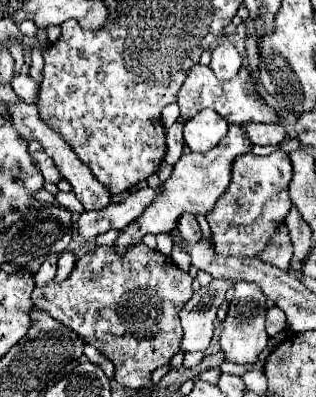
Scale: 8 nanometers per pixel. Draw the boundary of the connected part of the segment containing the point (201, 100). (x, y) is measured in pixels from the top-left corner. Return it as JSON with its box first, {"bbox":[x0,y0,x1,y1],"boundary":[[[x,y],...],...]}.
{"bbox":[177,64,281,124],"boundary":[[[195,64],[189,74],[187,74],[187,80],[185,84],[181,86],[179,90],[179,96],[177,96],[177,104],[179,104],[179,118],[183,120],[189,120],[193,118],[197,112],[201,112],[203,108],[211,108],[215,112],[219,112],[219,116],[223,116],[229,124],[245,124],[245,122],[263,122],[263,124],[275,124],[275,122],[281,122],[279,116],[267,106],[265,100],[261,100],[259,96],[253,94],[253,88],[251,86],[251,80],[241,74],[229,82],[221,82],[215,78],[215,74],[211,72],[211,68],[207,66],[201,66],[201,64]]]}

